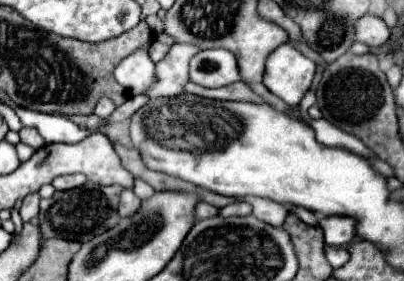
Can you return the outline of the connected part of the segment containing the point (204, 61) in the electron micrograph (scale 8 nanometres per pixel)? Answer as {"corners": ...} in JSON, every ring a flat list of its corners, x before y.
{"corners":[[206,49,190,59,190,81,202,87,224,87,242,81,242,77,234,53,228,49]]}

